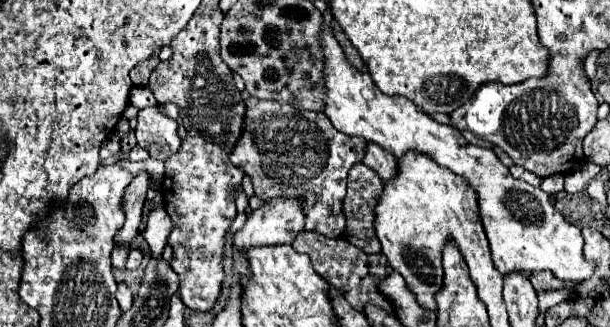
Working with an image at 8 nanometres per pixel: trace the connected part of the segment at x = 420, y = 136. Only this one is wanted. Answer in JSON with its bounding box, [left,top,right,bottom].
[320,24,594,284]

